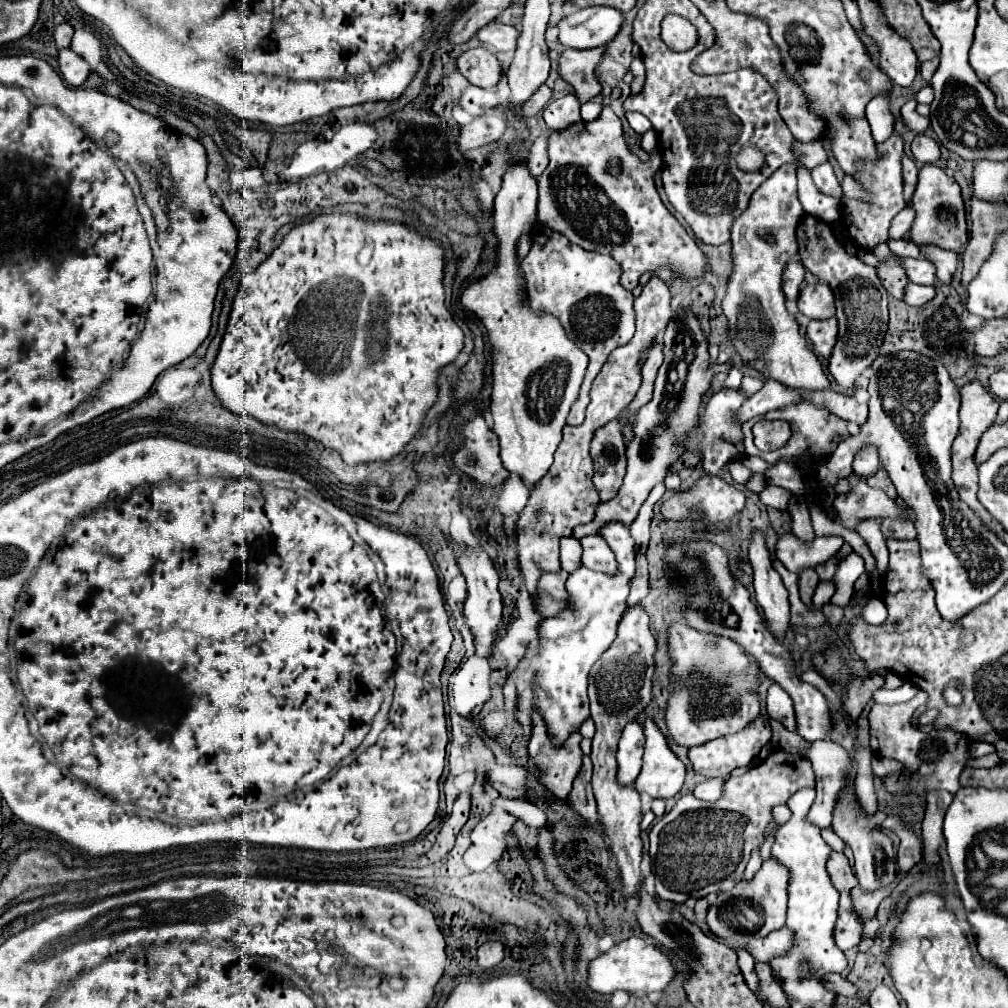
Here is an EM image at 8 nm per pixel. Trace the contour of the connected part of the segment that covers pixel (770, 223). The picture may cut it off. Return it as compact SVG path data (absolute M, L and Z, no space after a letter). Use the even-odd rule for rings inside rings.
M781 166L751 196L749 210L737 218L731 230L733 274L723 300L723 312L729 320L729 338L743 362L763 376L779 380L791 388L829 388L829 380L799 334L799 326L785 308L781 274L787 262L797 254L795 228L803 216L795 184L797 166Z

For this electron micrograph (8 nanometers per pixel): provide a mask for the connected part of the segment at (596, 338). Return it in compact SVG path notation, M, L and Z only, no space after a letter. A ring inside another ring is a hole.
M549 232L549 240L535 244L525 256L525 260L521 262L521 268L527 280L531 308L535 312L545 312L545 314L555 316L561 322L565 334L573 342L577 342L577 346L589 358L589 366L585 372L585 380L581 384L579 398L575 400L567 416L567 424L577 426L585 418L591 382L599 374L607 356L617 346L627 344L635 334L635 310L633 310L635 296L631 290L625 290L621 286L619 282L621 266L613 258L573 246L559 232ZM556 233L559 234L557 240L555 239ZM589 296L593 296L593 302L583 302Z

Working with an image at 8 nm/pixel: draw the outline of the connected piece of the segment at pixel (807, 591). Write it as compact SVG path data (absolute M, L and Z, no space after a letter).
M805 568L805 570L801 570L797 576L799 576L801 600L809 606L809 604L811 604L811 596L813 596L817 584L819 584L819 576L817 576L817 572L815 572L813 568Z

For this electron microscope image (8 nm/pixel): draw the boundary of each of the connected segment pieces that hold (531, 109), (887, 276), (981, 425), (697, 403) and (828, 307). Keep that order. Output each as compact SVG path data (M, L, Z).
M543 84L543 86L537 90L537 94L533 94L533 98L529 98L529 102L525 102L525 110L521 110L521 114L525 114L525 118L537 116L537 114L549 104L551 94L553 94L553 90L551 90L547 84Z
M881 242L881 246L877 246L877 250L873 250L873 254L881 260L881 266L877 266L877 276L881 278L883 288L895 296L897 300L903 298L905 294L905 286L907 286L907 274L903 270L903 266L899 266L893 258L893 252L889 250L889 246L885 242Z
M977 380L965 384L961 388L961 410L959 410L959 416L961 416L961 432L959 436L955 438L953 442L953 480L955 480L955 486L961 490L961 498L965 502L969 502L969 506L983 518L983 522L991 528L991 516L987 514L987 510L981 506L981 502L977 500L977 464L973 460L973 454L975 454L975 448L977 448L977 442L981 438L981 434L993 424L995 416L997 416L997 408L999 408L999 400L993 398Z
M671 318L665 338L663 338L663 364L659 368L659 376L655 380L655 392L653 400L643 406L633 422L633 438L627 446L627 474L625 482L619 490L619 494L603 502L597 508L597 514L593 522L577 526L575 538L583 538L589 534L599 536L601 528L609 522L621 522L623 526L631 526L637 518L637 512L641 504L647 500L649 492L655 484L663 482L667 476L667 470L677 462L685 450L685 440L691 436L691 432L697 426L697 414L701 408L701 396L709 390L711 378L719 372L719 368L713 368L707 352L707 340L703 336L703 330L697 322L697 318Z
M817 282L817 284L807 284L801 294L799 294L799 310L815 320L825 320L835 316L835 296L829 284Z

